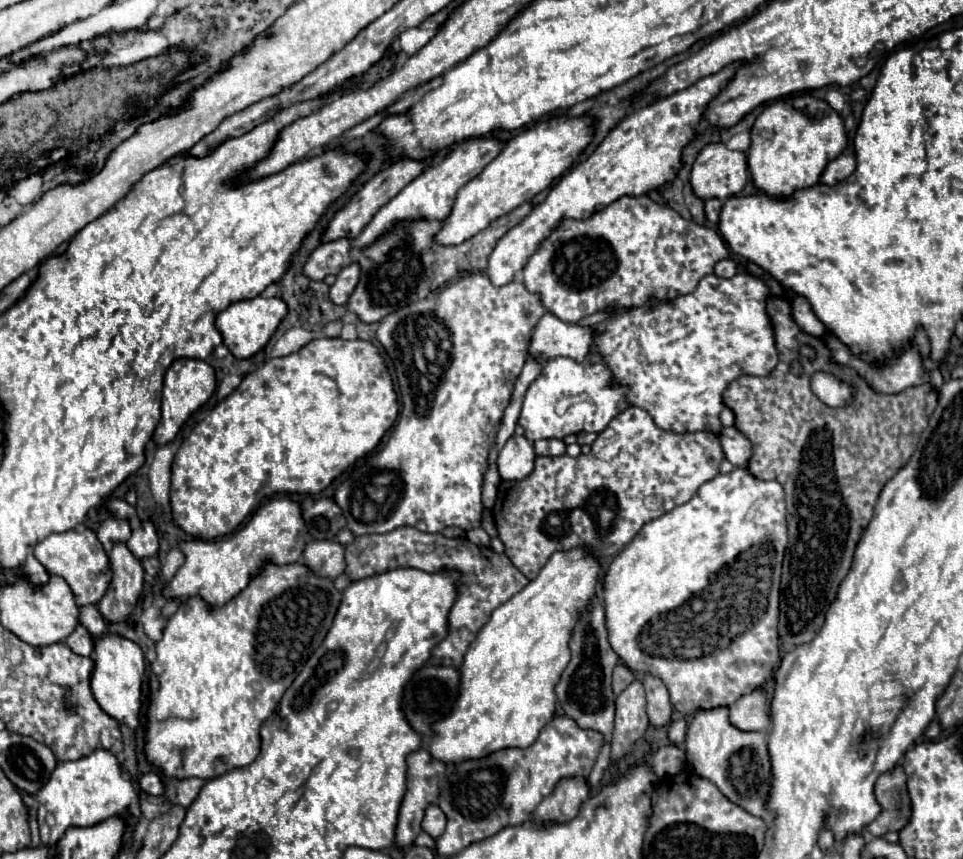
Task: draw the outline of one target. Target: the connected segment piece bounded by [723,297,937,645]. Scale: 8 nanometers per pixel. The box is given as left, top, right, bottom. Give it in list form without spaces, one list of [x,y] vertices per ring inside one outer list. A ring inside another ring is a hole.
[[[769,297],[767,299],[767,315],[771,319],[775,331],[775,343],[781,353],[781,361],[777,367],[765,375],[741,375],[729,383],[723,393],[725,405],[735,413],[735,427],[751,441],[753,455],[749,459],[749,473],[757,479],[777,481],[785,489],[787,499],[787,527],[789,527],[789,545],[783,561],[783,577],[781,577],[781,619],[779,619],[779,635],[785,645],[801,645],[815,637],[825,621],[825,609],[835,599],[839,581],[847,575],[855,545],[871,521],[875,501],[881,493],[881,487],[909,461],[913,455],[923,429],[927,427],[929,415],[937,407],[937,389],[929,383],[921,383],[909,387],[895,395],[873,393],[867,381],[851,367],[843,367],[833,359],[831,349],[823,339],[807,335],[793,319],[791,303],[785,297]],[[807,343],[815,347],[815,361],[807,361],[799,355],[799,347]],[[793,361],[803,361],[803,375],[791,373]],[[813,371],[829,371],[831,375],[849,381],[857,387],[855,401],[847,407],[827,407],[821,403],[809,387],[809,377]]]

